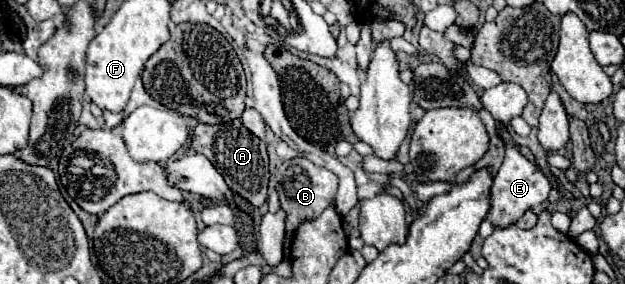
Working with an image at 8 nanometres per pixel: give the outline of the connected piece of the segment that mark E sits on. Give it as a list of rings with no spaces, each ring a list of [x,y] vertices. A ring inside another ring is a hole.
[[[501,124],[501,132],[499,134],[501,134],[503,142],[507,142],[507,154],[505,154],[505,160],[503,160],[499,172],[495,174],[495,182],[493,182],[493,188],[491,188],[493,204],[491,204],[491,210],[487,214],[487,220],[491,220],[497,228],[505,228],[505,226],[515,224],[527,210],[543,204],[553,186],[551,186],[549,178],[537,168],[535,162],[531,162],[525,156],[521,156],[515,140],[513,140],[513,144],[509,144],[511,132],[509,132],[509,128],[505,124]]]

